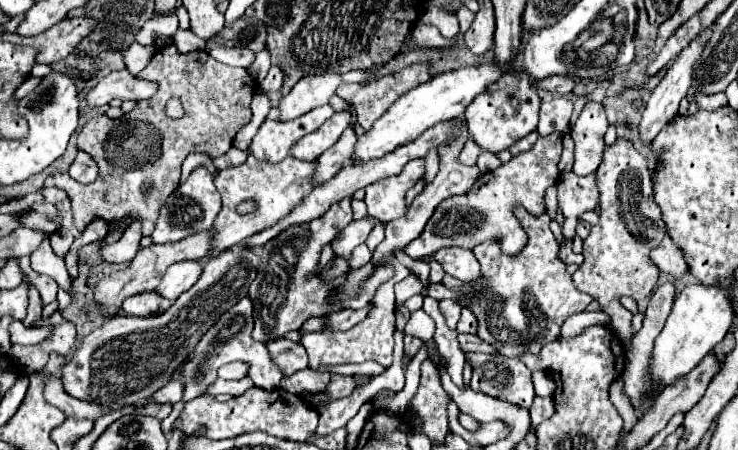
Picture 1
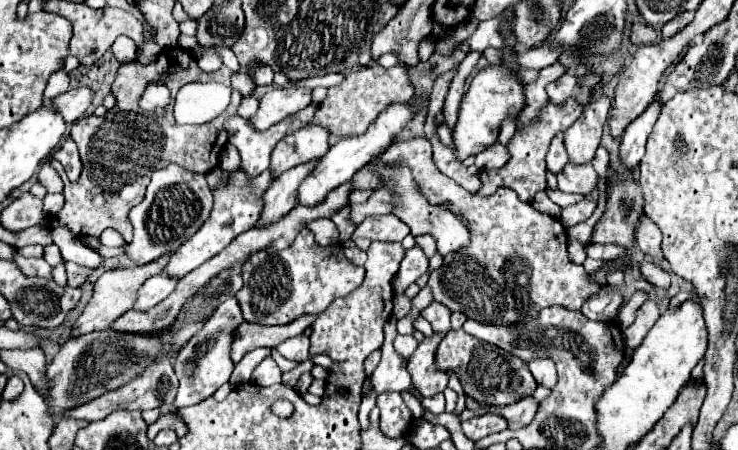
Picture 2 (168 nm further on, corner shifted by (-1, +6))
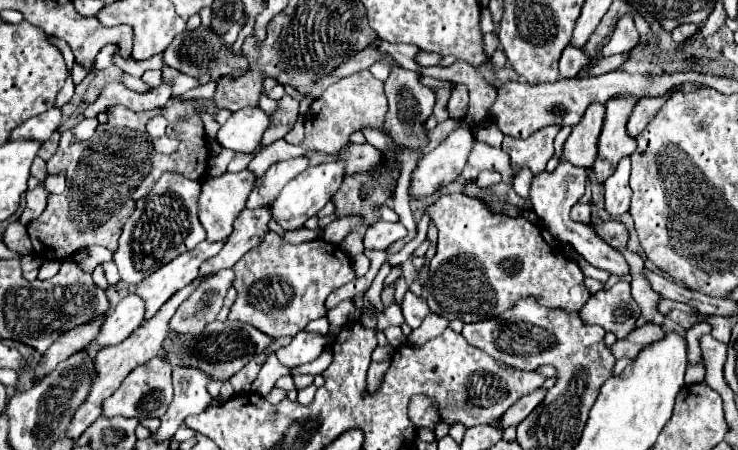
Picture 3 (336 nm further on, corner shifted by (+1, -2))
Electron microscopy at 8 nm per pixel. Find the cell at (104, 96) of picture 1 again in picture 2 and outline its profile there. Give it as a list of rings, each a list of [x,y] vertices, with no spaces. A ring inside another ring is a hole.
[[[78,87],[58,95],[56,99],[52,99],[52,103],[62,113],[66,123],[74,123],[84,117],[86,109],[92,105],[92,99],[94,99],[94,91],[90,87]]]

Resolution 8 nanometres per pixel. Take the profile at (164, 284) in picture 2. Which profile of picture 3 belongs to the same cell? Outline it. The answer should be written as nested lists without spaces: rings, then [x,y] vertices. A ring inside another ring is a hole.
[[[128,295],[124,297],[114,311],[110,311],[100,327],[100,333],[96,335],[96,339],[84,349],[88,353],[88,357],[94,359],[94,355],[108,345],[116,345],[120,341],[124,341],[142,321],[144,317],[144,301],[136,295]]]

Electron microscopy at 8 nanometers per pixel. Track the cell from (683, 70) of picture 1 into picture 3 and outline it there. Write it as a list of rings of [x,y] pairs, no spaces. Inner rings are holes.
[[[624,157],[618,163],[614,175],[608,177],[608,181],[604,183],[604,209],[612,217],[624,215],[630,207],[632,189],[628,185],[628,177],[630,177],[630,157]]]

